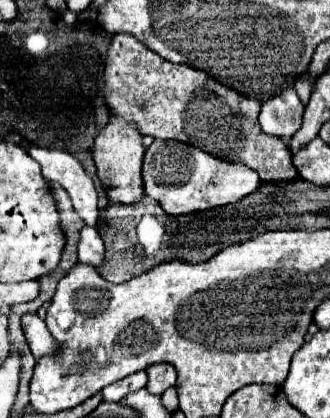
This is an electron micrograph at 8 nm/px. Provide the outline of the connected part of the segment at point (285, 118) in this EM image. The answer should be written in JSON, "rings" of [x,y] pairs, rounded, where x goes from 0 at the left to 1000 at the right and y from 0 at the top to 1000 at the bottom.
{"rings":[[[864,213],[791,251],[785,294],[809,323],[888,328],[918,285],[918,251],[894,213]]]}

